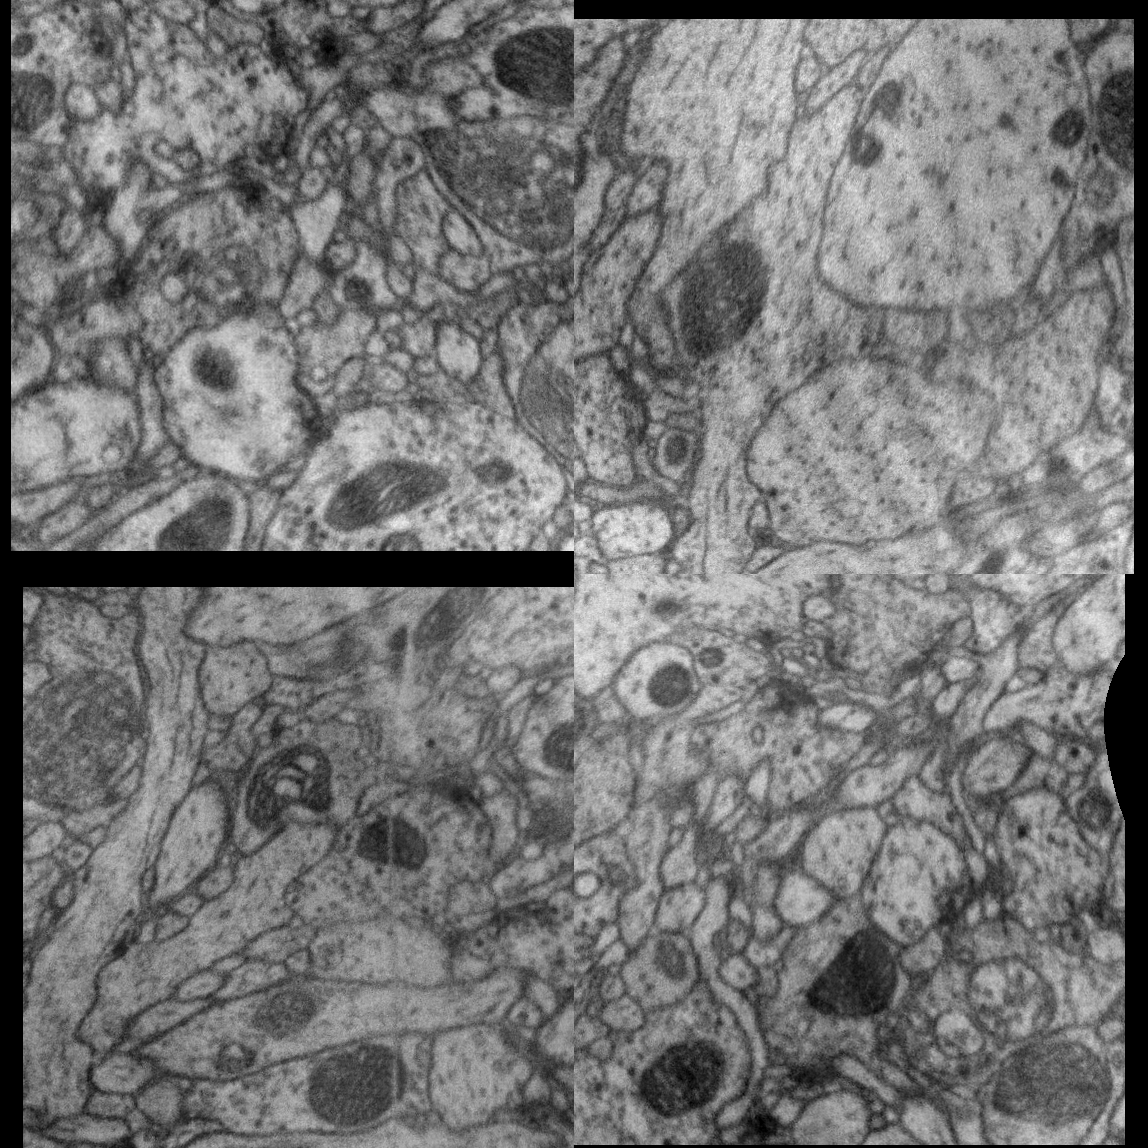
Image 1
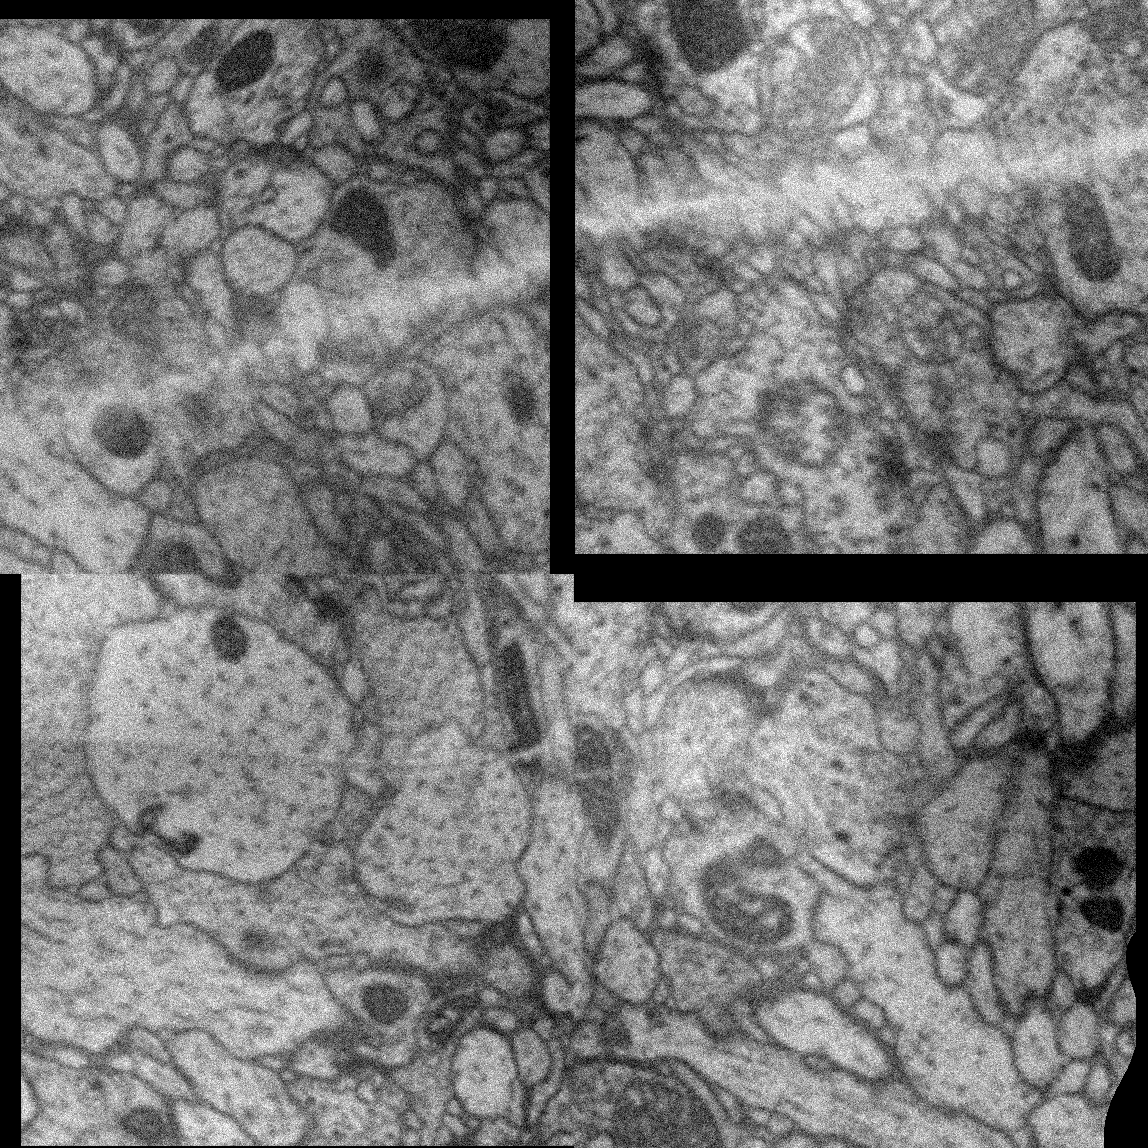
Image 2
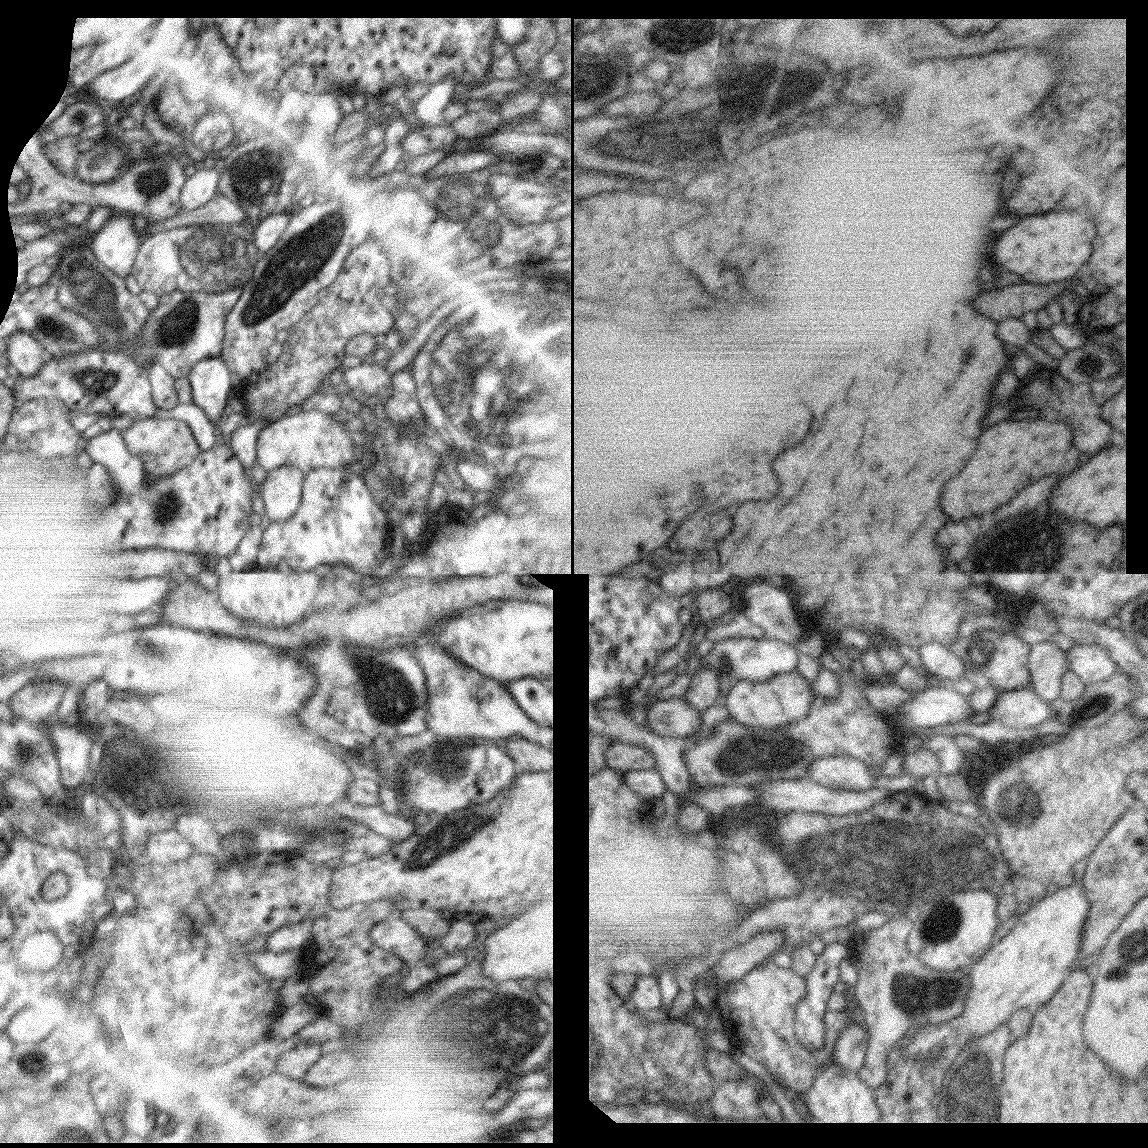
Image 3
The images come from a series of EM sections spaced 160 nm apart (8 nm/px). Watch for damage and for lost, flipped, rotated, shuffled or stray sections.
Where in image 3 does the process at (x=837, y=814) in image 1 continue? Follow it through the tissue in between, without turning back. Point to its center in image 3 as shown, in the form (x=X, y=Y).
(x=761, y=703)

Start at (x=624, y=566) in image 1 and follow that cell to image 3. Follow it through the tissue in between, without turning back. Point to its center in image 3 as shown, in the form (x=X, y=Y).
(x=1038, y=192)

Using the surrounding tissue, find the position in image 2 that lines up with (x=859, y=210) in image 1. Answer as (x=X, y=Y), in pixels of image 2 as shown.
(x=230, y=844)

